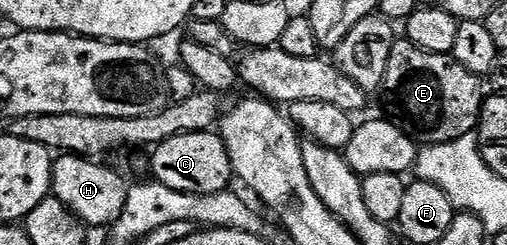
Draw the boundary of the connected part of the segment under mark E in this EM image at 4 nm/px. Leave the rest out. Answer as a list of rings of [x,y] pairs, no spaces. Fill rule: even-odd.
[[[398,39],[390,51],[390,63],[386,63],[386,79],[382,90],[384,105],[389,113],[387,116],[421,146],[454,143],[454,139],[462,139],[462,135],[477,132],[486,100],[484,85],[480,81],[483,81],[481,74],[470,72],[449,54],[422,51],[414,42]]]

